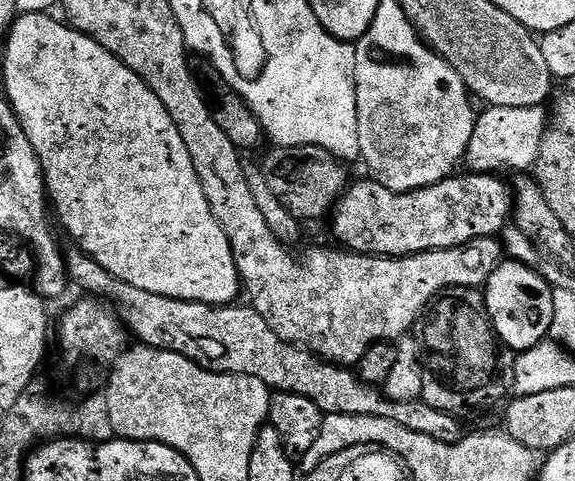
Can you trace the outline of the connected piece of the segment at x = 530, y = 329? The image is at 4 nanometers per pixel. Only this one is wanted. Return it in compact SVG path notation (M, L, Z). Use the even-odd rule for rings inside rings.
M515 260L501 261L500 267L493 272L490 280L486 283L483 295L484 303L488 306L488 315L492 326L505 346L510 347L514 352L529 350L551 335L552 321L554 320L553 289L552 285L540 275L539 269Z

